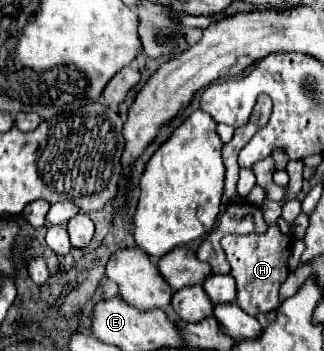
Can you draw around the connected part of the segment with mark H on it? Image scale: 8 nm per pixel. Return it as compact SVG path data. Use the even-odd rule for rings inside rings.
M272 225L264 235L228 235L222 241L228 263L232 265L232 277L236 279L238 297L236 305L252 317L264 317L278 307L278 289L288 277L288 257L292 253L292 239L282 235L278 225Z

